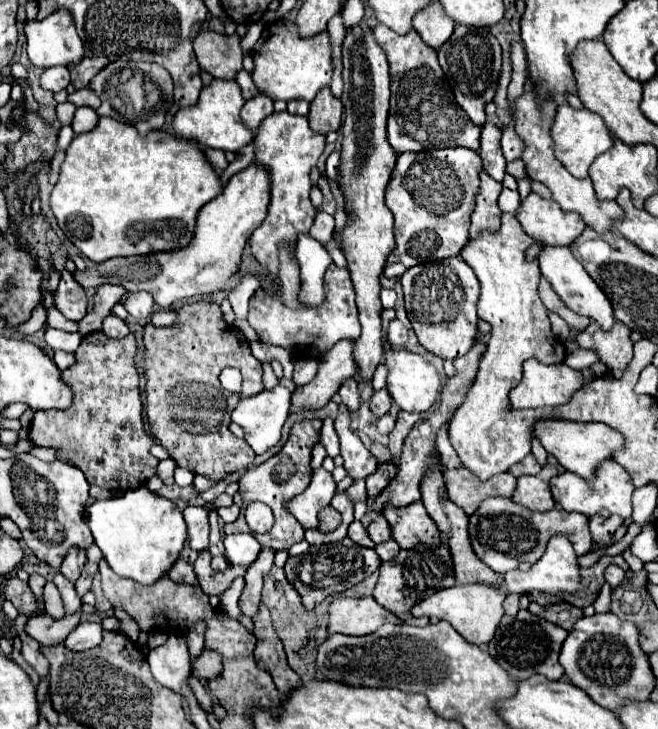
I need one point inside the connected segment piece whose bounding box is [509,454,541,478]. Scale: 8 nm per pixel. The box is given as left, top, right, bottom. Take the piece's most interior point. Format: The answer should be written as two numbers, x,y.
528,465

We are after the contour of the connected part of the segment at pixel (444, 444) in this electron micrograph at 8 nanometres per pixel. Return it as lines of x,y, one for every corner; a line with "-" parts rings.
450,420
442,426
436,440
437,449
441,454
442,463
445,469
459,468
459,466
462,466
462,463
448,437
449,424

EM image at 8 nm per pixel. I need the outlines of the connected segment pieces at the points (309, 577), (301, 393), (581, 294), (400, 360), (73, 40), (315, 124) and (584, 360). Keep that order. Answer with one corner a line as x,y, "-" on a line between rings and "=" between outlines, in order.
343,538
339,542
329,542
323,546
311,546
305,554
289,558
285,564
285,574
287,580
295,586
295,590
299,590
303,606
311,610
315,608
315,604
321,604
331,592
345,592
351,586
369,578
379,568
379,564
381,560
375,550
355,544
351,538
=
341,340
329,352
325,352
317,376
293,392
291,412
299,408
323,408
345,380
359,376
353,348
355,340
=
543,246
537,260
539,260
539,268
541,268
543,278
547,278
551,288
559,294
559,298
569,309
597,322
605,331
611,329
615,321
611,302
603,291
599,290
595,280
587,274
583,264
579,264
575,260
573,252
567,246
=
391,350
391,354
383,356
383,362
389,368
387,390
389,390
391,398
399,404
401,410
405,410
405,412
427,412
437,404
441,378
439,378
435,366
427,358
423,358
421,354
407,352
407,350
=
57,10
45,20
25,22
25,36
29,60
41,70
77,64
85,54
83,42
67,10
=
321,90
315,96
315,102
311,102
309,110
309,126
317,134
329,134
337,132
343,124
343,104
331,94
331,90
=
579,348
579,350
575,350
575,352
567,354
567,356
569,356
569,358
565,358
565,364
569,364
569,366
575,368
575,370
581,370
581,368
585,368
585,366
591,366
591,364
599,362
599,354
597,354
597,352
593,352
593,350
583,350
583,348

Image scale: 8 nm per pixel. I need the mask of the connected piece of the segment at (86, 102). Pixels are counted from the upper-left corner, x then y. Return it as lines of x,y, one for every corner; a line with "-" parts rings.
91,88
75,90
73,94
69,94
69,102
73,102
75,106
89,106
89,108
93,108
93,110
97,110
99,104
101,104
99,96
97,96

